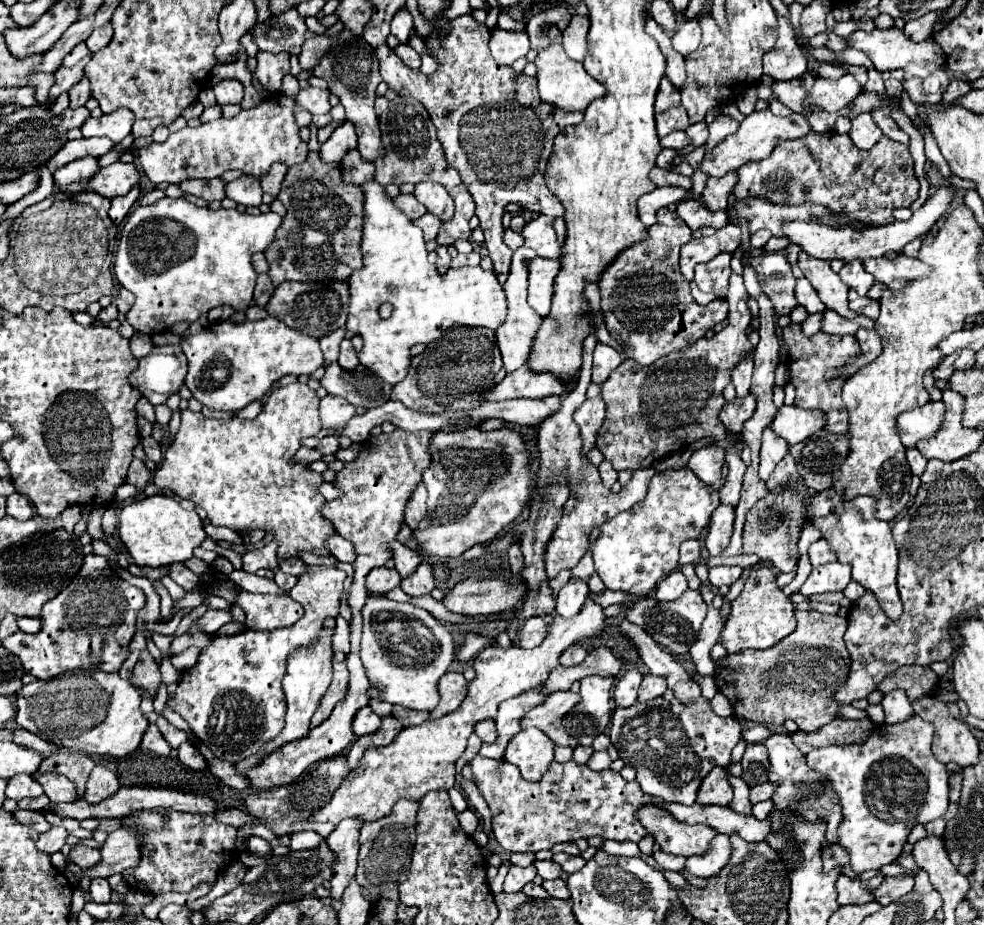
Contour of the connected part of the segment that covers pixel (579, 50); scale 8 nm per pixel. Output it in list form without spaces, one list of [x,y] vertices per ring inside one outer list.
[[[573,15],[571,23],[563,31],[563,49],[571,59],[577,59],[577,61],[585,59],[587,33],[589,33],[589,19],[581,15]]]

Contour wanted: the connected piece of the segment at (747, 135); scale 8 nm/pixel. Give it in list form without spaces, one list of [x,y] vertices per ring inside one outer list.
[[[769,109],[753,111],[751,115],[747,115],[743,119],[743,123],[741,123],[737,133],[729,135],[729,139],[723,139],[711,151],[711,159],[709,159],[709,153],[705,153],[703,161],[699,163],[699,169],[703,173],[711,175],[711,177],[723,177],[727,171],[737,171],[741,165],[745,165],[749,161],[765,159],[779,141],[799,139],[799,137],[805,137],[809,131],[811,131],[811,125],[809,125],[809,121],[801,113],[791,113],[789,117],[775,117]]]

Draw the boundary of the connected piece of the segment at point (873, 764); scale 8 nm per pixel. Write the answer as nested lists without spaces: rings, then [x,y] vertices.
[[[913,715],[905,723],[881,725],[875,729],[875,741],[843,747],[821,747],[807,755],[811,769],[827,775],[843,805],[843,823],[839,827],[839,845],[849,851],[851,869],[863,873],[893,863],[917,823],[929,823],[945,815],[947,771],[931,753],[933,725]]]

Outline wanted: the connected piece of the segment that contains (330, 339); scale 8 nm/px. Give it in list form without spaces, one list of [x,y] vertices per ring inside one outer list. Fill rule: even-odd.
[[[345,327],[333,331],[331,335],[323,337],[321,339],[321,349],[323,349],[323,355],[325,355],[325,367],[329,363],[335,363],[337,361],[337,355],[339,355],[339,343],[343,341],[345,337]]]

